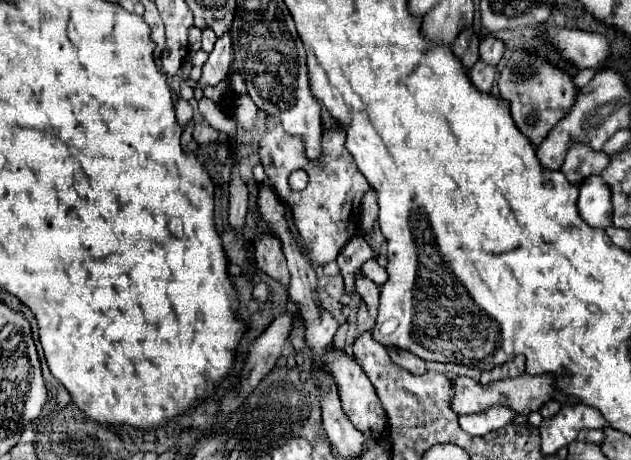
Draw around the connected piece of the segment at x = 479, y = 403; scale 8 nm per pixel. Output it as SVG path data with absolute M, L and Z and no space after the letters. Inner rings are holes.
M525 372L523 376L491 382L487 386L481 386L479 382L475 382L471 378L465 378L465 376L453 378L453 382L455 382L453 410L457 414L473 414L473 412L481 412L481 410L485 410L489 406L495 406L495 404L505 404L505 406L511 406L515 412L527 416L527 414L539 410L541 404L549 402L557 394L555 376L553 374L547 374L547 376L527 376L527 372Z

